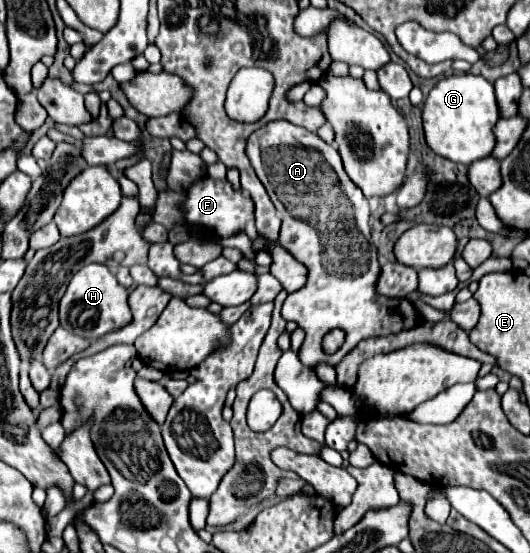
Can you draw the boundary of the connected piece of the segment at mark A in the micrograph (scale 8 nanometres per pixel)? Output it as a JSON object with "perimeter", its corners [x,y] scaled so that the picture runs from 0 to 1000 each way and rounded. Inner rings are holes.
{"perimeter":[[[513,219],[513,237],[498,241],[487,259],[468,259],[464,277],[528,385],[528,443],[581,486],[577,515],[547,530],[532,552],[532,573],[555,580],[577,602],[562,638],[566,653],[589,667],[600,656],[630,664],[683,613],[785,591],[792,573],[777,544],[717,537],[717,530],[709,530],[717,476],[709,447],[698,439],[694,360],[645,306],[638,273],[570,230],[543,219]],[[551,396],[566,396],[592,414],[551,414]],[[751,544],[766,544],[766,559],[774,559],[766,562],[770,570]],[[634,591],[653,599],[653,617],[638,638],[611,642],[604,627],[608,609]]]}

